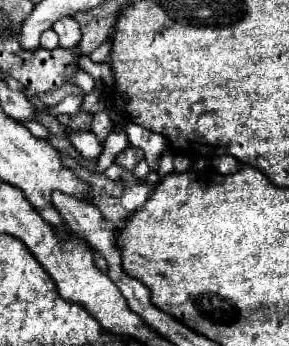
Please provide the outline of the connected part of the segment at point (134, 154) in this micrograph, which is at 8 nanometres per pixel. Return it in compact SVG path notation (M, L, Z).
M128 147L128 149L124 149L124 151L120 151L120 155L114 159L114 163L118 163L120 167L124 167L124 169L134 169L140 161L144 159L144 151L142 149L138 149L138 147Z

